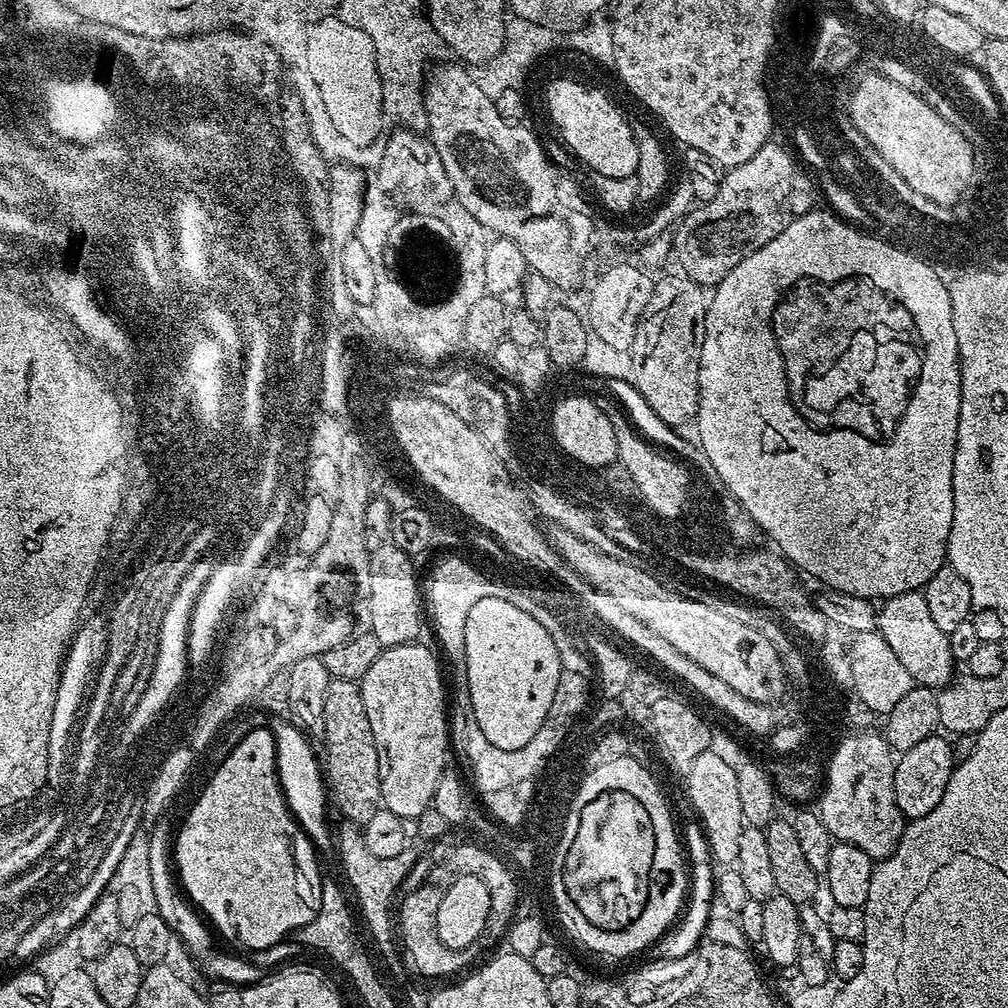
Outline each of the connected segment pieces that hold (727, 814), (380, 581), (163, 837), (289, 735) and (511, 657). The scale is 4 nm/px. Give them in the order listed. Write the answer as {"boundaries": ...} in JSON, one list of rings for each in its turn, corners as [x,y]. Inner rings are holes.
{"boundaries":[[[[711,750],[698,754],[688,774],[688,800],[694,811],[700,815],[700,824],[704,827],[708,851],[713,861],[728,866],[738,854],[738,837],[746,827],[742,818],[742,806],[738,803],[738,778],[735,768],[731,768]]],[[[385,542],[370,552],[370,622],[374,638],[384,648],[399,644],[410,644],[421,639],[420,631],[426,628],[426,608],[422,603],[422,584],[416,581],[416,568],[413,557],[408,556],[398,546]]],[[[162,816],[157,817],[152,824],[156,828],[154,830],[154,838],[152,838],[152,850],[150,851],[150,882],[151,886],[149,889],[150,896],[154,900],[154,910],[159,914],[164,922],[170,926],[173,935],[188,948],[191,956],[201,964],[203,970],[210,976],[218,978],[222,981],[221,983],[229,984],[232,986],[243,986],[246,984],[257,984],[265,977],[266,972],[256,964],[248,962],[238,956],[232,954],[226,954],[222,952],[216,945],[214,945],[214,940],[211,936],[213,933],[209,928],[209,925],[205,922],[205,919],[199,914],[199,911],[189,902],[188,898],[181,892],[179,885],[177,884],[173,869],[172,862],[170,859],[170,836],[168,840],[168,834],[170,832],[170,822],[169,820]]],[[[280,718],[270,731],[276,737],[276,767],[280,773],[280,786],[284,790],[284,799],[292,809],[293,817],[301,828],[308,833],[313,845],[329,843],[328,824],[324,821],[324,800],[326,804],[326,784],[322,779],[322,768],[318,756],[312,753],[313,745],[309,737],[295,723]],[[286,720],[286,721],[284,721]],[[316,760],[317,764],[316,765]],[[320,767],[320,768],[319,768]]],[[[503,598],[474,602],[464,633],[472,718],[494,746],[502,750],[526,746],[547,718],[562,671],[554,642],[530,612]]]]}

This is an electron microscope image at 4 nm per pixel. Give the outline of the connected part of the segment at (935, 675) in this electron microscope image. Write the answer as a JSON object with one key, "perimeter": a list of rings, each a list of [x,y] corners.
{"perimeter":[[[923,591],[889,596],[879,605],[876,627],[886,646],[894,650],[898,662],[906,666],[906,674],[910,674],[919,687],[943,690],[953,683],[952,667],[957,667],[958,661],[950,654],[948,633],[938,630],[938,625],[934,623]]]}

